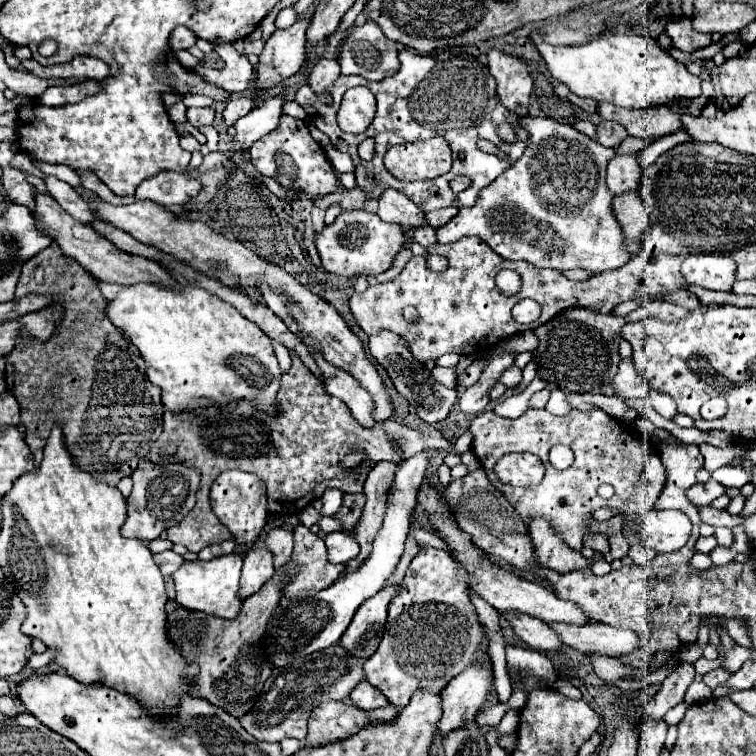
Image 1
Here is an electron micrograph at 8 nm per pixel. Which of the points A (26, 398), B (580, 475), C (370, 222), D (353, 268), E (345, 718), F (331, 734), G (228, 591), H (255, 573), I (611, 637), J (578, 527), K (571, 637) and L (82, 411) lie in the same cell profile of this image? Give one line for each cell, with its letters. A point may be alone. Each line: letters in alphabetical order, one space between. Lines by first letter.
A L
B J
C D
E F
G
H
I K

